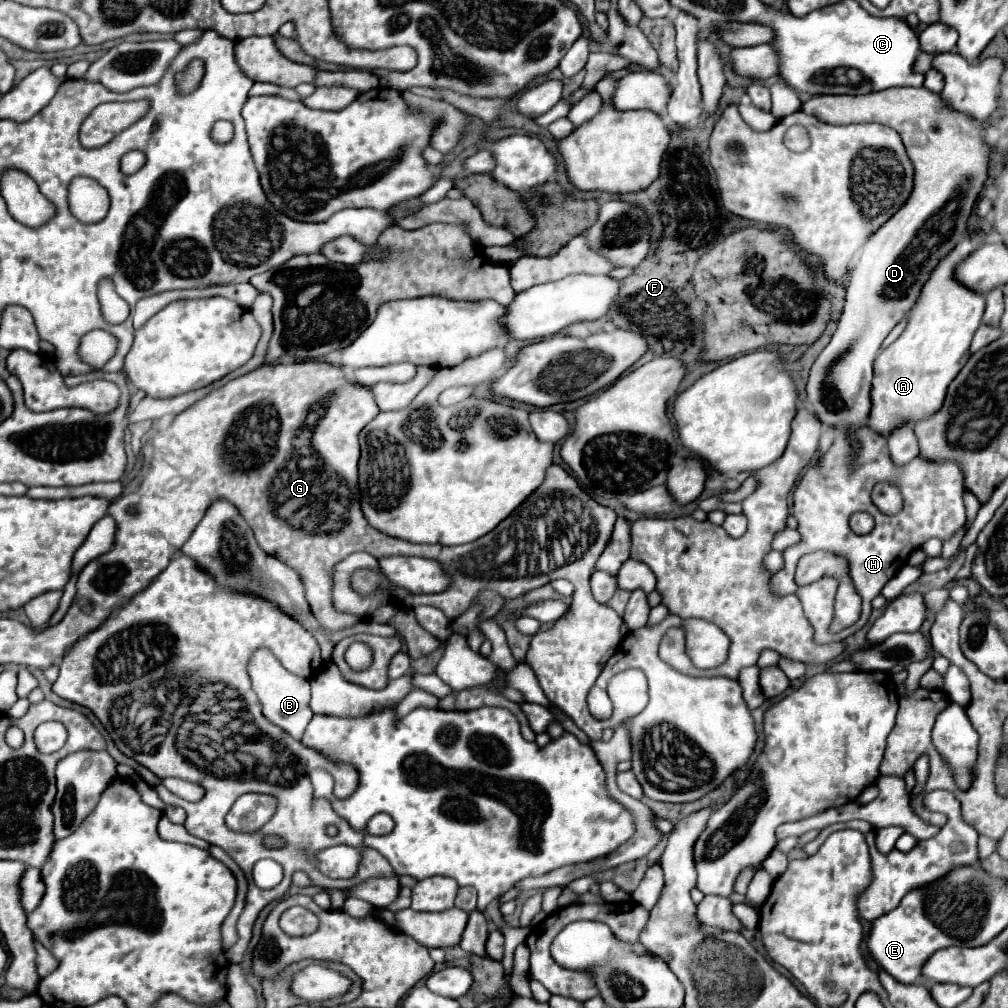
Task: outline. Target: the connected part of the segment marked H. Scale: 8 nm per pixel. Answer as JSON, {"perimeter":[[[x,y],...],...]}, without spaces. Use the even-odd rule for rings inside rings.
{"perimeter":[[[860,426],[856,428],[856,432],[838,430],[838,436],[834,438],[824,458],[806,470],[806,474],[794,490],[792,516],[798,520],[800,542],[782,552],[784,568],[770,578],[772,594],[788,596],[798,590],[794,582],[794,572],[802,554],[814,550],[830,550],[846,556],[852,568],[854,586],[862,599],[860,618],[851,627],[835,635],[824,630],[820,632],[822,636],[816,636],[815,631],[815,641],[819,644],[826,644],[826,636],[833,641],[842,642],[868,622],[872,612],[870,602],[880,594],[884,584],[906,564],[908,556],[916,548],[920,548],[928,538],[946,540],[960,526],[964,526],[966,512],[962,502],[962,490],[964,472],[960,464],[954,460],[932,462],[924,460],[922,456],[916,456],[912,462],[898,466],[890,458],[886,438],[882,434],[870,430],[868,426]],[[878,482],[892,482],[900,488],[904,508],[898,514],[888,516],[880,512],[872,502],[872,488]],[[854,512],[868,512],[874,518],[872,532],[860,536],[850,530],[848,520]]]}

